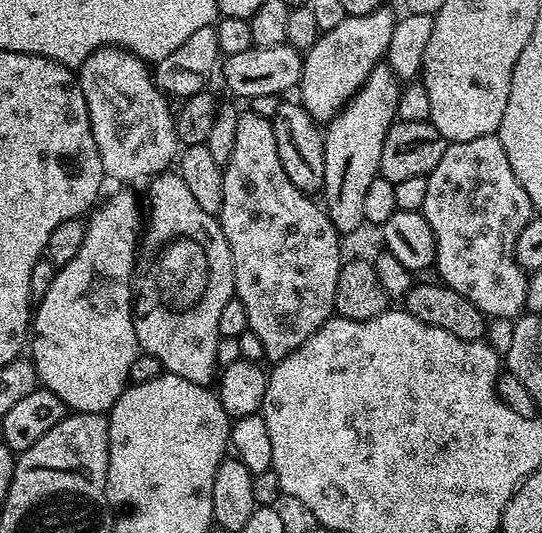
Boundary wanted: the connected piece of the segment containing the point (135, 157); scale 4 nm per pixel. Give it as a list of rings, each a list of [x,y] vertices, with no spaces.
[[[106,46],[95,50],[83,61],[82,65],[78,67],[77,77],[79,86],[82,89],[82,94],[85,96],[87,111],[90,116],[90,130],[93,132],[94,143],[97,144],[98,155],[101,156],[101,166],[104,175],[110,181],[113,179],[119,181],[119,184],[131,184],[127,182],[139,180],[141,178],[145,180],[154,177],[156,174],[164,173],[170,167],[168,166],[169,162],[171,161],[172,163],[174,161],[179,150],[179,141],[175,132],[174,111],[172,106],[169,106],[170,101],[168,97],[162,93],[154,82],[154,75],[144,60],[133,53],[129,53],[123,47]]]

